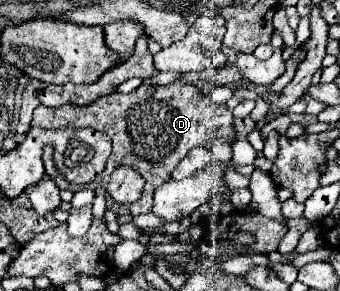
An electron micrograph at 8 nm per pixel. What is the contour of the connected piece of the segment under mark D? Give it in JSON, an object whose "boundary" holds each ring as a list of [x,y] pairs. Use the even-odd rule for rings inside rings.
{"boundary":[[[179,81],[169,85],[141,85],[135,93],[129,93],[129,95],[113,93],[107,97],[99,97],[89,107],[81,107],[81,109],[73,105],[63,105],[57,109],[39,105],[33,113],[31,127],[91,127],[91,129],[105,131],[113,141],[113,153],[107,161],[105,170],[94,182],[87,185],[73,185],[65,181],[60,173],[55,171],[55,165],[51,159],[51,153],[53,153],[51,145],[47,145],[43,153],[43,165],[45,165],[45,175],[52,179],[60,190],[68,189],[73,193],[83,188],[95,190],[104,186],[103,189],[106,189],[115,167],[121,167],[121,165],[133,167],[145,179],[141,198],[135,203],[124,205],[115,203],[110,196],[106,196],[106,206],[111,207],[119,215],[129,215],[129,213],[137,215],[137,213],[145,213],[147,209],[151,211],[153,191],[159,185],[169,181],[171,171],[193,147],[197,145],[207,147],[211,145],[213,139],[229,137],[235,133],[233,115],[227,109],[227,105],[219,105],[211,97],[205,97],[203,93],[199,93],[197,87],[183,85]],[[127,117],[131,117],[131,135],[129,135]]]}

